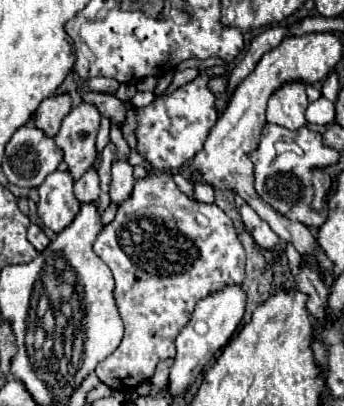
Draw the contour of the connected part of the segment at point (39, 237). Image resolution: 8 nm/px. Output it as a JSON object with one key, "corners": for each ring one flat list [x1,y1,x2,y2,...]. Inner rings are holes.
{"corners":[[31,224,31,226,29,226,29,236,27,236,27,238,29,238,29,242,31,242,39,252,49,244,47,234,45,234,37,224]]}

